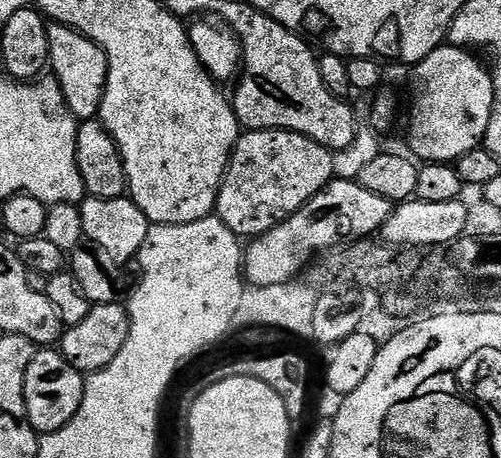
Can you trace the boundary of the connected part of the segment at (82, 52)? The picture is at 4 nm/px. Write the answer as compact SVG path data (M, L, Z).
M49 23L46 27L47 47L49 48L48 68L52 71L52 80L59 83L63 99L77 122L94 120L100 114L103 95L107 85L109 60L101 45L97 45L66 25Z

